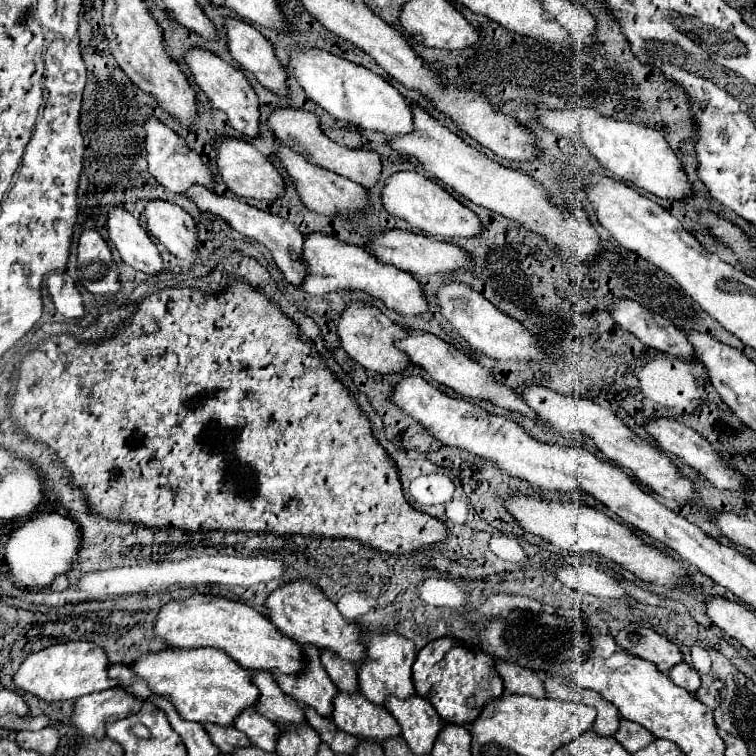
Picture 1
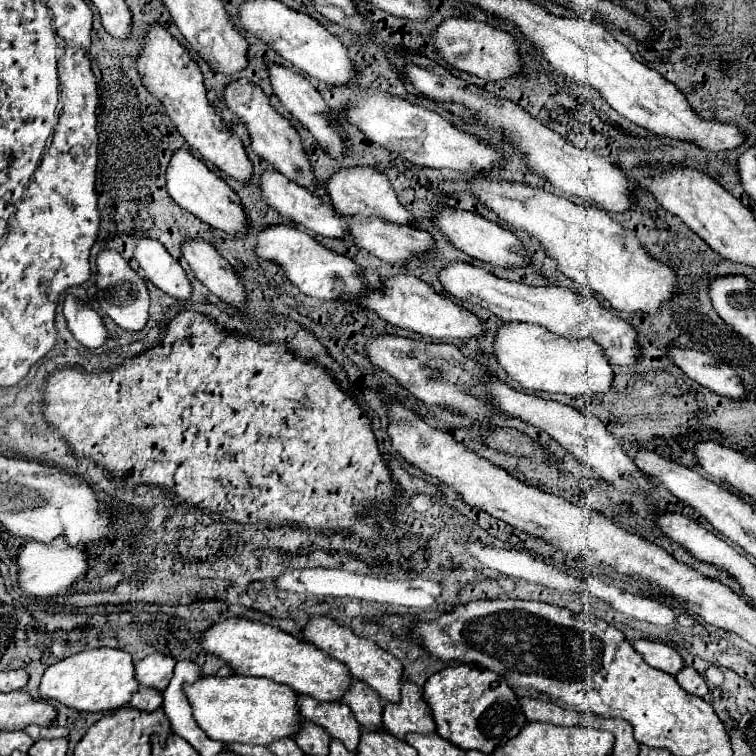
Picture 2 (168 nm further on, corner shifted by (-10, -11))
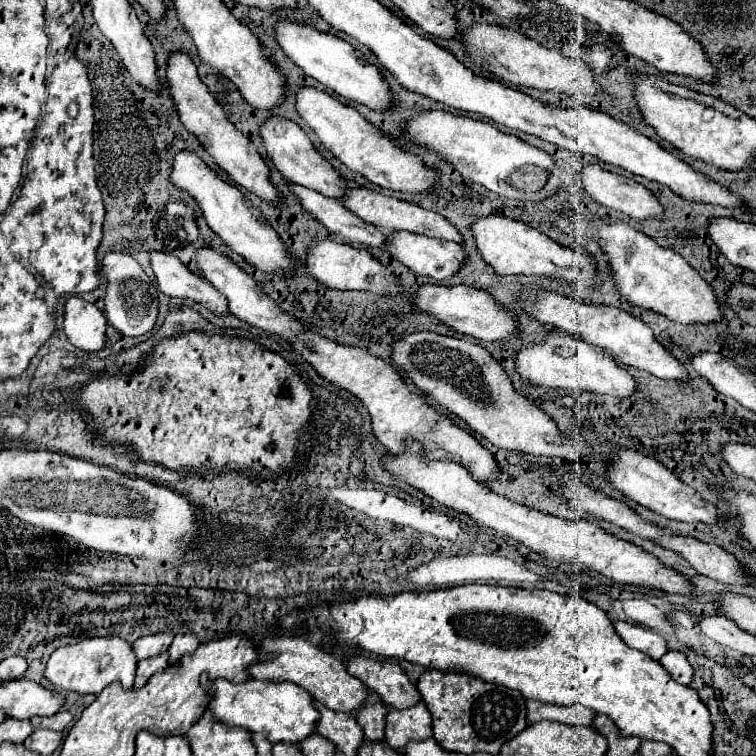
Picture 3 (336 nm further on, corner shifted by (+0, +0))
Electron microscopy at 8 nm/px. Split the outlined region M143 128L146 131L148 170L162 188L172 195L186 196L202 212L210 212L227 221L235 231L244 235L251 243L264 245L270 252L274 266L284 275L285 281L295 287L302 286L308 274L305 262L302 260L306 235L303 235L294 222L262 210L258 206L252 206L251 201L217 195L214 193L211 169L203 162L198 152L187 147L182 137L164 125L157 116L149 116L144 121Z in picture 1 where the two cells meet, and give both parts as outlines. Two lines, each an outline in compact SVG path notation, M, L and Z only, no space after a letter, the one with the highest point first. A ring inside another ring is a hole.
M149 116L144 121L146 131L146 161L150 175L166 191L175 196L186 196L192 185L202 185L214 191L214 179L211 169L203 162L202 157L195 150L187 147L187 143L175 131L164 125L157 116Z
M192 185L187 190L186 197L202 212L210 212L227 221L235 231L244 235L251 243L257 242L264 245L270 252L274 266L284 275L285 281L295 287L302 286L308 274L305 262L302 260L306 235L303 235L294 222L262 210L258 206L252 206L251 201L217 195L202 185Z

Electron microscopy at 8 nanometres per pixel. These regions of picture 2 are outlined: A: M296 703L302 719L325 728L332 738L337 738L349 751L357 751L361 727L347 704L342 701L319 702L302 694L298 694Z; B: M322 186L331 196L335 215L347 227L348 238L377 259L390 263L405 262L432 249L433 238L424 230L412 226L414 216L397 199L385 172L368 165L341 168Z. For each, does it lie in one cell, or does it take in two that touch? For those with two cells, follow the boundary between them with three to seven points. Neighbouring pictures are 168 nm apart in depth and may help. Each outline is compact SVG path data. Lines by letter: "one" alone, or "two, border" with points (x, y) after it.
A: one
B: two, border (335, 210), (359, 216), (381, 215), (385, 219), (411, 225)

